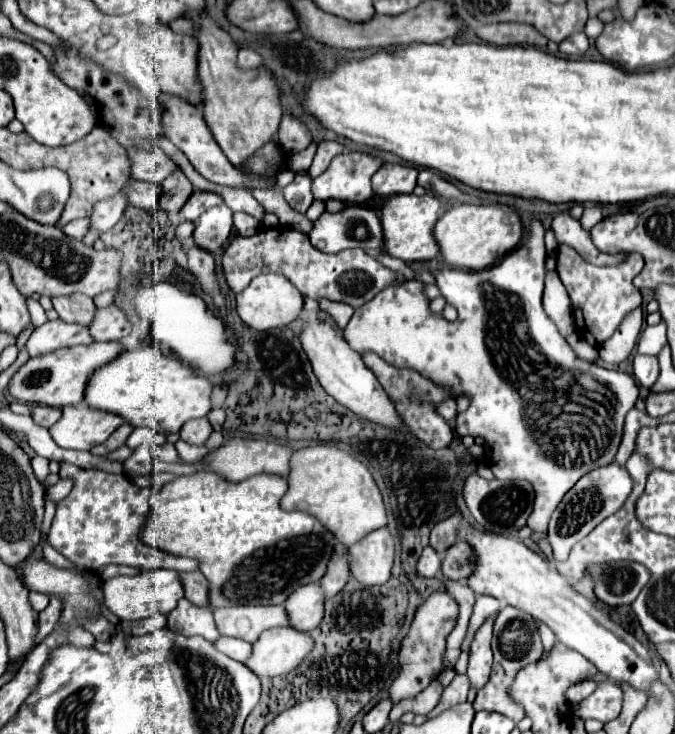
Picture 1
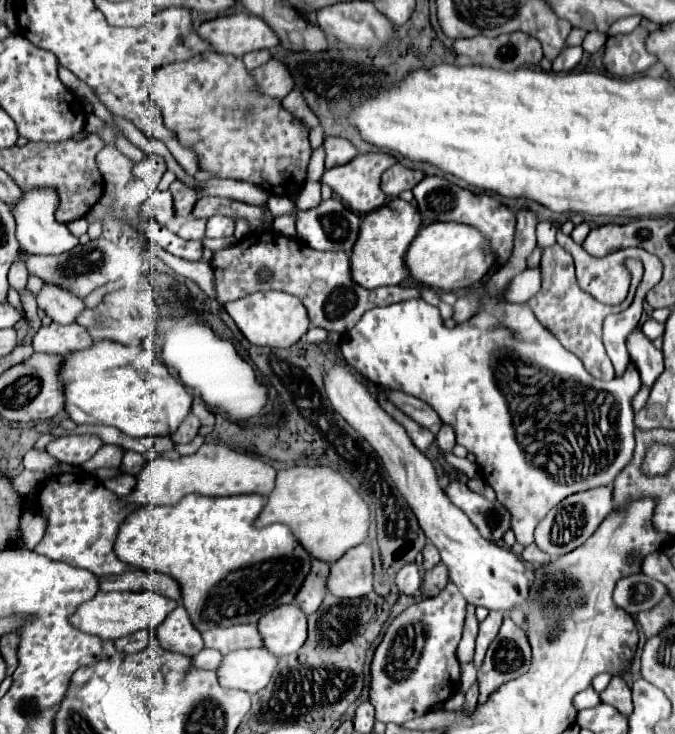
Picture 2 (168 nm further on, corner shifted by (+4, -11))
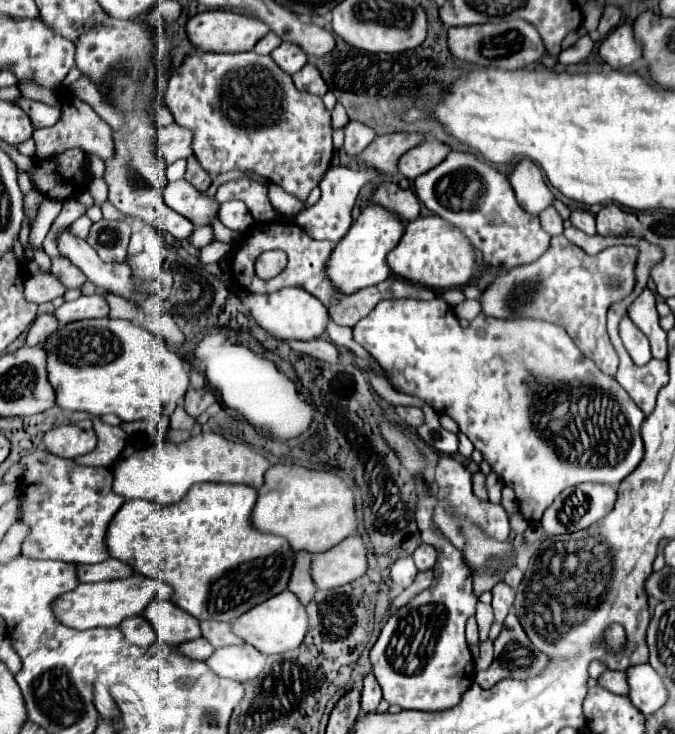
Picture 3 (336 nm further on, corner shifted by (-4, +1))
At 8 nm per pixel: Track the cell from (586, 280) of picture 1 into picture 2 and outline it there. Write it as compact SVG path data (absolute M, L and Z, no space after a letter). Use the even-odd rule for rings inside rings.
M558 244L546 248L542 252L542 262L540 262L540 270L542 270L542 288L540 292L528 300L530 308L534 310L536 318L540 320L542 326L546 326L560 342L566 350L570 350L572 354L576 354L584 368L598 380L612 380L614 378L614 368L612 362L608 360L608 354L604 350L602 344L602 324L604 318L608 314L616 314L622 312L624 308L628 308L632 304L634 292L642 280L642 264L640 260L628 260L628 268L632 272L632 284L630 284L630 292L626 296L626 300L618 306L610 306L610 304L602 304L598 302L594 296L590 296L588 292L584 292L574 276L574 262L572 256L560 248Z

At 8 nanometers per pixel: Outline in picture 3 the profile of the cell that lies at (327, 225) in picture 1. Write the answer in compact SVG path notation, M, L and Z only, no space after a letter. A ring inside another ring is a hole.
M268 184L268 198L270 198L270 204L272 208L282 214L282 216L292 216L292 214L298 214L302 208L304 208L304 202L302 200L296 200L296 196L290 196L286 194L280 186L276 184Z

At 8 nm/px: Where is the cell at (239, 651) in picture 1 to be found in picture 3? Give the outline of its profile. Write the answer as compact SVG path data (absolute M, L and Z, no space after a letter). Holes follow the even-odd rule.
M196 638L196 640L190 640L190 642L184 642L180 646L176 646L178 652L186 658L192 658L192 660L206 660L214 648L208 644L208 640L204 638Z

